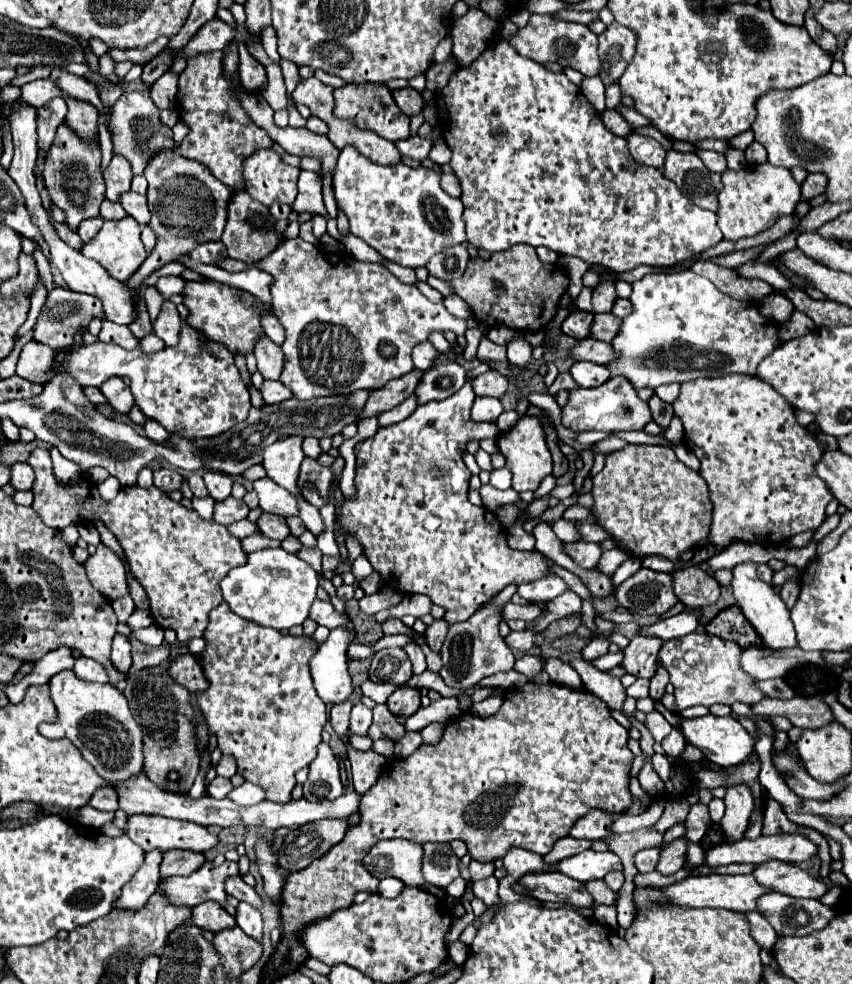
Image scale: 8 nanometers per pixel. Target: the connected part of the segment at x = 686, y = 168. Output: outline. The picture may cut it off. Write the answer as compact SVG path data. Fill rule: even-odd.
M667 151L663 175L671 179L683 195L687 195L701 209L717 211L717 193L721 191L721 175L711 173L697 153Z

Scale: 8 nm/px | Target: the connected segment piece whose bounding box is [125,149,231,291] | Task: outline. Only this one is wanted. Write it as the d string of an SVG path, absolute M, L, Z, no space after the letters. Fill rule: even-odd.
M167 149L167 151L157 151L149 161L147 161L147 171L145 177L149 181L149 211L151 211L151 221L149 227L157 235L157 245L155 249L147 255L143 265L131 275L131 279L125 283L129 291L139 291L143 289L145 279L161 269L163 265L179 259L179 255L189 255L195 247L207 241L219 241L225 221L227 221L227 201L229 201L229 187L223 185L207 167L203 167L199 161L183 159L177 149ZM201 217L201 223L195 223L195 219Z

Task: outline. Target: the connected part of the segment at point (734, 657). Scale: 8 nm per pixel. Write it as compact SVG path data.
M703 629L679 639L665 641L658 657L665 665L671 683L675 685L675 707L677 711L683 711L693 705L705 705L711 707L713 703L725 703L731 705L733 701L741 701L745 705L757 703L763 699L763 693L753 687L755 679L751 679L739 665L741 647L731 641L717 639L713 635L707 635Z

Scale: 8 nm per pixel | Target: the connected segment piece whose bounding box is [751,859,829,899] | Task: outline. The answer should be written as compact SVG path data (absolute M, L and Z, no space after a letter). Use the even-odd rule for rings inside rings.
M771 859L771 863L755 865L751 875L759 879L759 885L769 887L771 891L777 891L783 895L791 895L791 897L819 899L829 889L823 881L799 869L797 865L779 863L777 859Z

